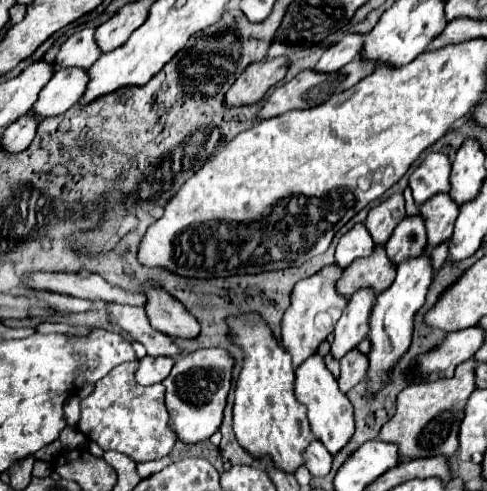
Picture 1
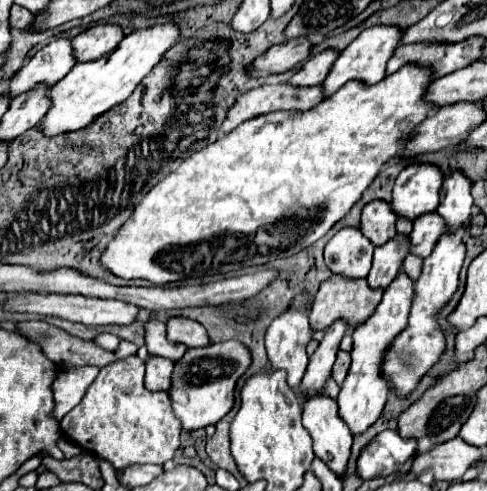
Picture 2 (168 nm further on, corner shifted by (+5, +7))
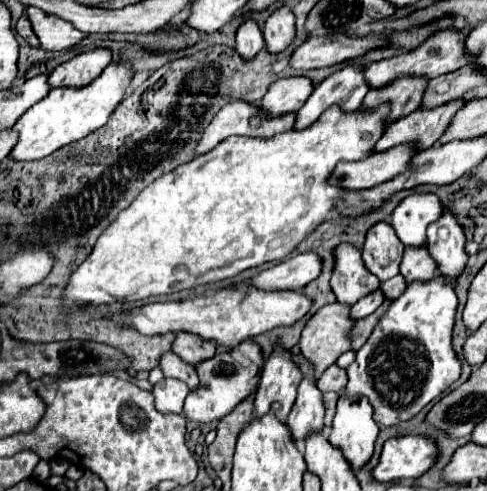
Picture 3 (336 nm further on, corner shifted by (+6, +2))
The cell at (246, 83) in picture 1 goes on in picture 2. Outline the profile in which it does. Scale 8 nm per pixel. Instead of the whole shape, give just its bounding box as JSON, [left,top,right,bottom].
[251,38,313,76]

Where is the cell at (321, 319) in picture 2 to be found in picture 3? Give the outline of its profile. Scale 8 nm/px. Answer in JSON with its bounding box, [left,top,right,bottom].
[300,301,356,377]

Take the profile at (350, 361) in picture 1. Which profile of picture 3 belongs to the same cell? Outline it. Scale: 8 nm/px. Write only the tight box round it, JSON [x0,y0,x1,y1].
[318,365,348,393]

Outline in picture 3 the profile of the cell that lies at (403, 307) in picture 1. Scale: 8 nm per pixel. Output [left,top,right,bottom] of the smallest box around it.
[330,393,378,469]

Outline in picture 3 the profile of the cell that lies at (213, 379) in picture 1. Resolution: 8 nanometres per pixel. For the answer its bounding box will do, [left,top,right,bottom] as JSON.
[184,341,264,425]

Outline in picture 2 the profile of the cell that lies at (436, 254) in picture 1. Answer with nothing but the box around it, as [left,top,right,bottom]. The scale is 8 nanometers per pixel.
[403,256,423,280]

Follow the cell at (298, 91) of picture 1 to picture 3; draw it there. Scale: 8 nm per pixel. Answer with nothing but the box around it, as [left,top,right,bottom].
[196,99,296,153]

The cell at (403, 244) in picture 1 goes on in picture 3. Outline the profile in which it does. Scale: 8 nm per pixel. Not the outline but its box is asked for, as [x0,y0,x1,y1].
[352,289,384,319]

